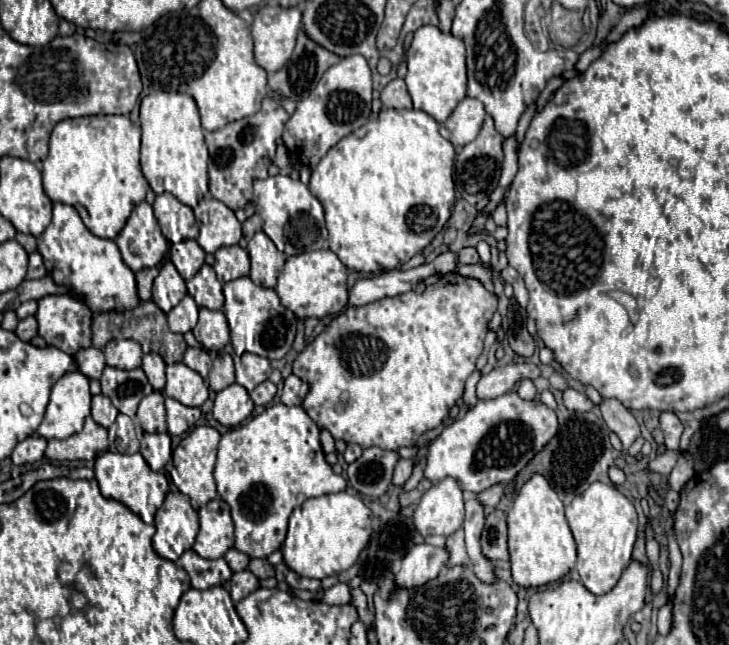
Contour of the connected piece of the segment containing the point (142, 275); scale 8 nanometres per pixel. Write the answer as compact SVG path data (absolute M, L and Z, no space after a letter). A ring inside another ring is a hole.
M161 266L145 268L145 270L139 270L139 272L135 274L135 278L137 278L137 290L139 290L139 298L141 298L141 300L151 300L151 286L153 286L155 276L159 274L159 268L161 268Z

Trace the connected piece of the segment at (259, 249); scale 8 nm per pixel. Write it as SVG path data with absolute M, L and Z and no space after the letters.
M257 232L249 240L247 252L251 258L249 278L257 286L273 288L277 284L277 274L280 273L285 264L286 255L275 248L273 240L265 232Z

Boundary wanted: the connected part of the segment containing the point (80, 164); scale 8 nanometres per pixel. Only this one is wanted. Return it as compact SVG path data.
M85 116L85 118L61 120L51 132L49 154L43 162L45 194L53 202L73 206L81 214L85 226L95 236L111 240L117 238L131 210L145 200L149 188L139 166L139 142L141 142L141 128L139 124L133 124L127 116Z

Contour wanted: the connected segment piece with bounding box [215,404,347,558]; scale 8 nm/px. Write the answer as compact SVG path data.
M273 404L261 414L253 416L247 424L233 428L221 436L215 464L215 480L219 496L231 506L231 516L235 522L235 548L249 554L251 558L267 558L271 552L281 548L287 534L287 520L293 508L301 506L309 498L343 492L347 488L345 478L335 474L325 462L317 424L307 416L301 406L285 404Z

